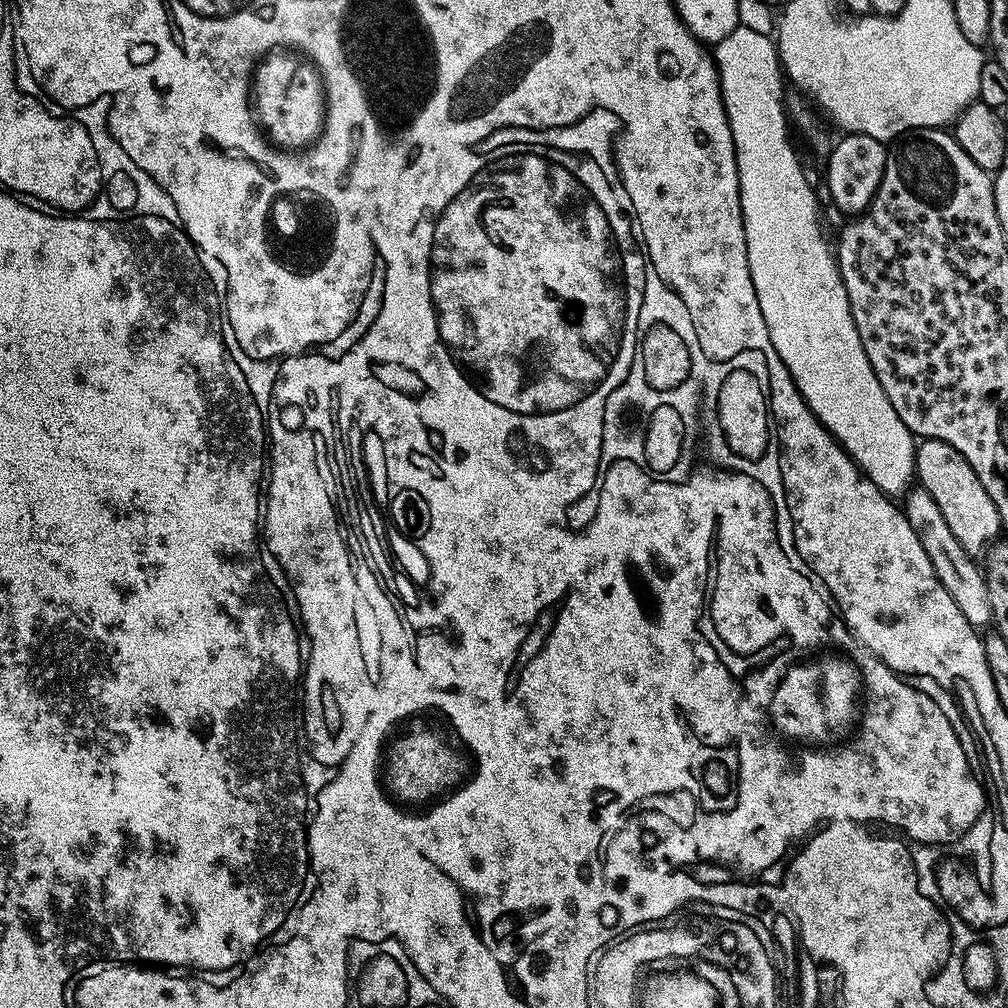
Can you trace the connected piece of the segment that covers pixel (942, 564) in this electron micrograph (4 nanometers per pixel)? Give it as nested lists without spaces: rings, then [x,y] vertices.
[[[916,488],[907,495],[905,502],[905,516],[914,528],[922,548],[926,550],[927,557],[930,558],[942,586],[945,586],[972,627],[982,630],[984,626],[990,626],[993,623],[994,614],[987,577],[983,574],[981,567],[979,570],[976,566],[977,561],[973,557],[968,557],[965,548],[958,542],[958,538],[954,537],[953,530],[947,525],[946,518],[943,517],[942,510],[939,509],[934,498],[930,497],[928,491]]]

